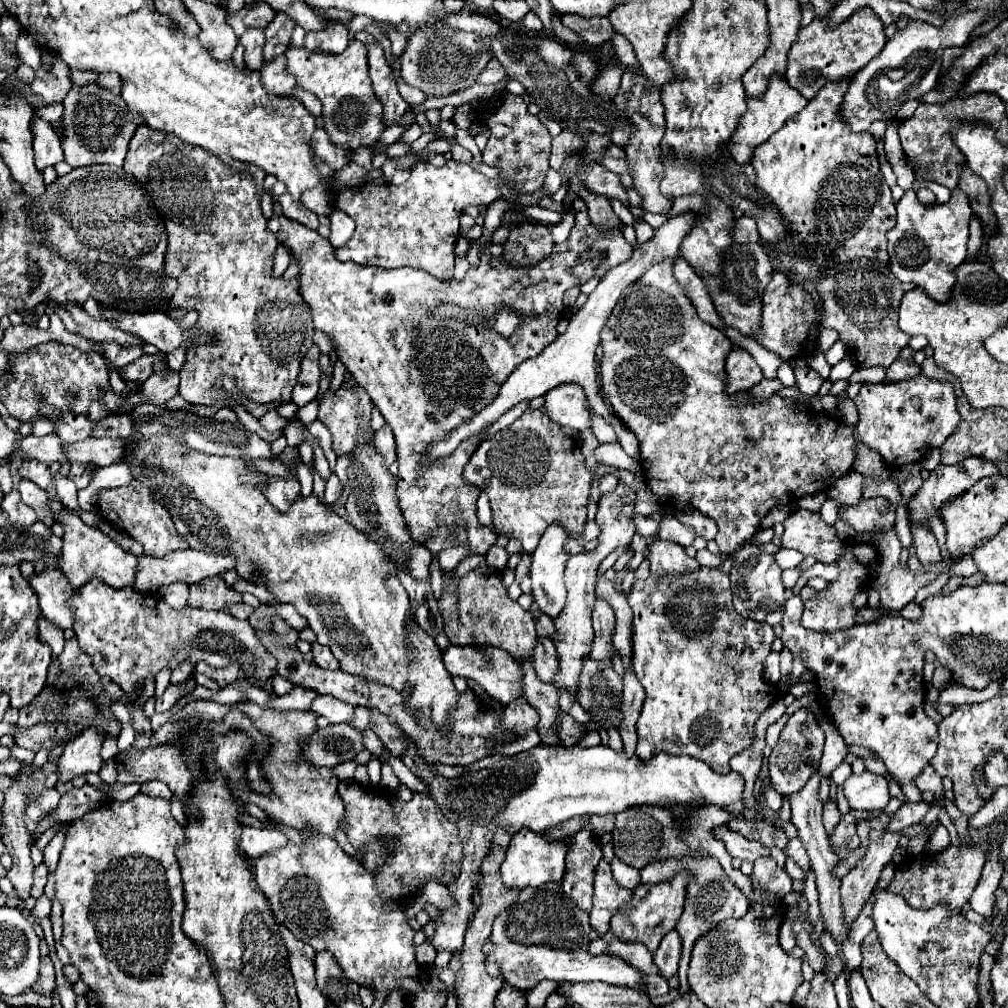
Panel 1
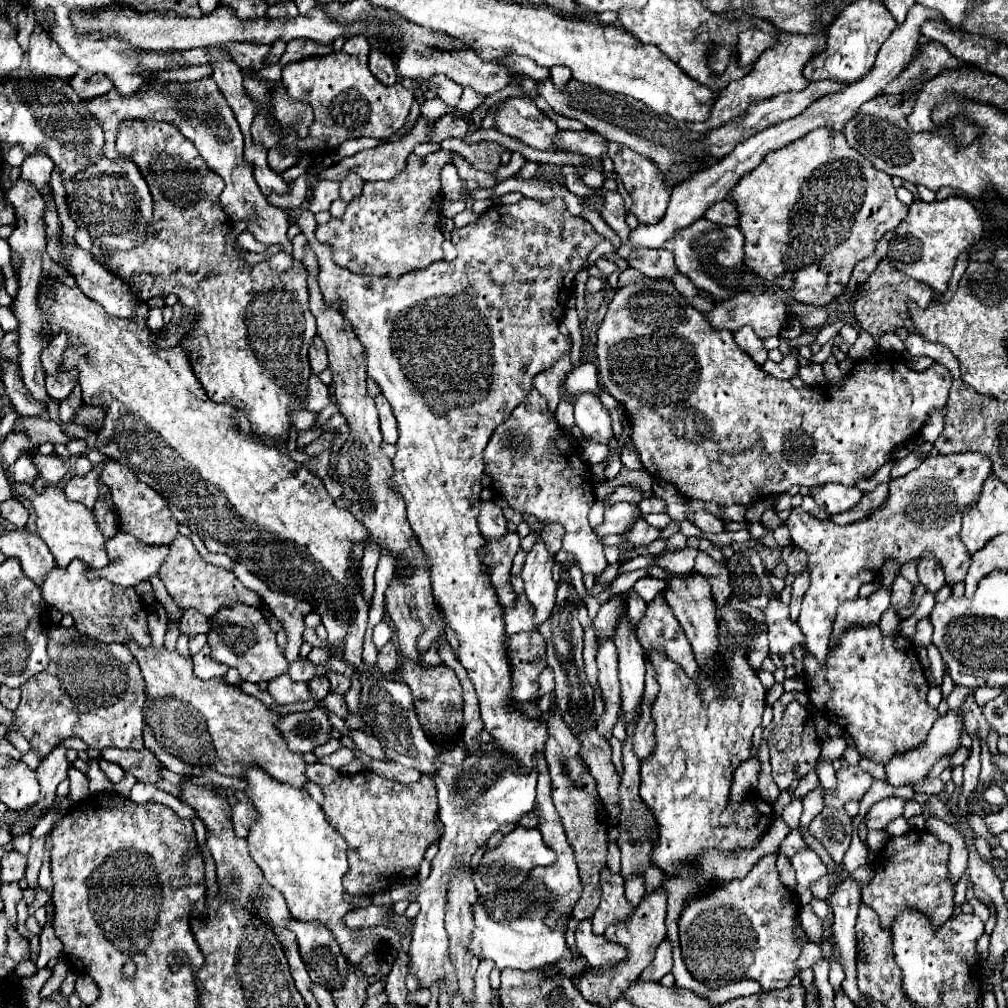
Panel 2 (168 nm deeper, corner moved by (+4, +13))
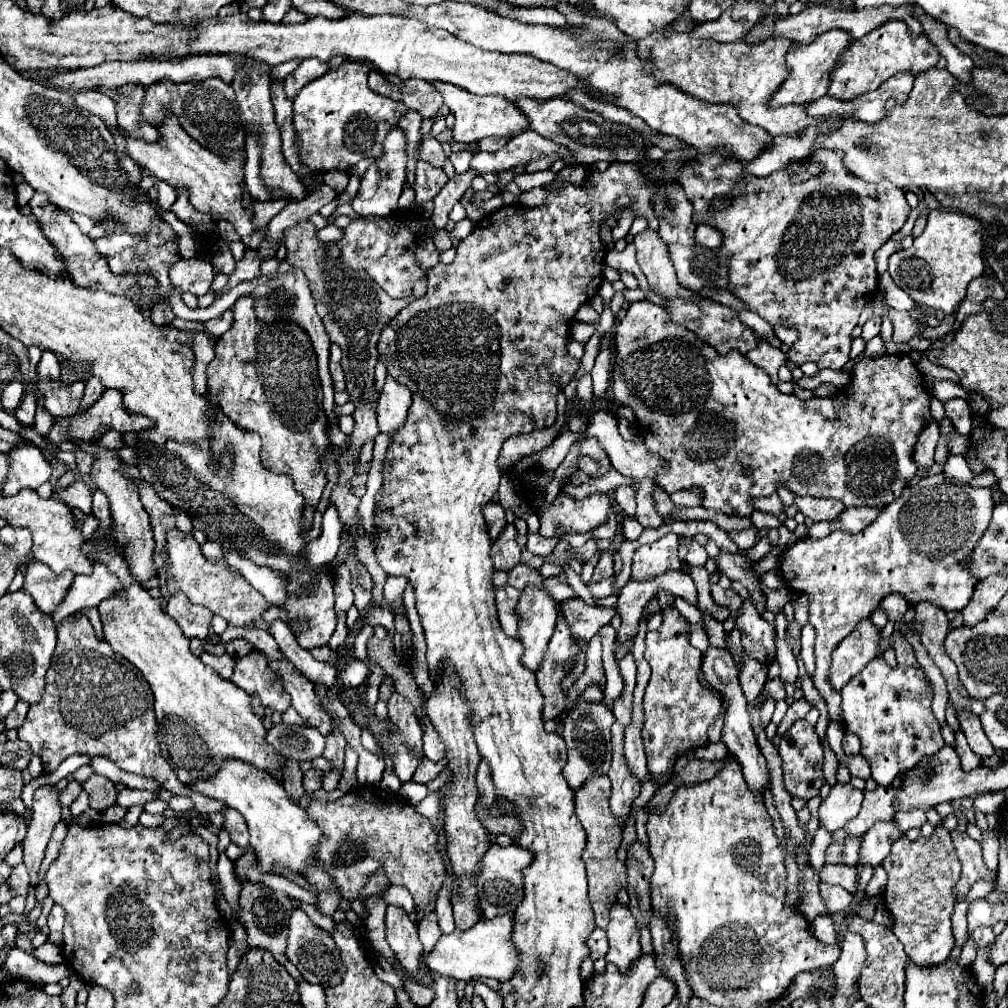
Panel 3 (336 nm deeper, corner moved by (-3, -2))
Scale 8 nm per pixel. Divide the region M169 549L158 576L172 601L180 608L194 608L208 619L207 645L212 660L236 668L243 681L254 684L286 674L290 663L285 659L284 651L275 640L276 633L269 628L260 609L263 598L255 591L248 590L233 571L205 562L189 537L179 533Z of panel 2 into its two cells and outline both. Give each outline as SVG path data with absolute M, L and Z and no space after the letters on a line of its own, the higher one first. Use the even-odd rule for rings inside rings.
M181 533L169 545L170 551L159 570L159 578L165 584L172 601L182 609L194 608L207 619L213 617L219 608L231 603L243 603L247 606L260 607L263 598L255 591L248 590L235 573L223 567L209 564L201 558L190 538Z
M231 603L227 607L219 608L213 617L208 618L210 624L207 634L208 644L211 651L211 658L221 664L226 664L228 667L236 668L242 680L259 684L264 680L270 681L286 674L290 663L285 659L284 651L276 642L276 633L272 632L267 624L267 619L263 616L263 611L260 607L247 606L243 603Z

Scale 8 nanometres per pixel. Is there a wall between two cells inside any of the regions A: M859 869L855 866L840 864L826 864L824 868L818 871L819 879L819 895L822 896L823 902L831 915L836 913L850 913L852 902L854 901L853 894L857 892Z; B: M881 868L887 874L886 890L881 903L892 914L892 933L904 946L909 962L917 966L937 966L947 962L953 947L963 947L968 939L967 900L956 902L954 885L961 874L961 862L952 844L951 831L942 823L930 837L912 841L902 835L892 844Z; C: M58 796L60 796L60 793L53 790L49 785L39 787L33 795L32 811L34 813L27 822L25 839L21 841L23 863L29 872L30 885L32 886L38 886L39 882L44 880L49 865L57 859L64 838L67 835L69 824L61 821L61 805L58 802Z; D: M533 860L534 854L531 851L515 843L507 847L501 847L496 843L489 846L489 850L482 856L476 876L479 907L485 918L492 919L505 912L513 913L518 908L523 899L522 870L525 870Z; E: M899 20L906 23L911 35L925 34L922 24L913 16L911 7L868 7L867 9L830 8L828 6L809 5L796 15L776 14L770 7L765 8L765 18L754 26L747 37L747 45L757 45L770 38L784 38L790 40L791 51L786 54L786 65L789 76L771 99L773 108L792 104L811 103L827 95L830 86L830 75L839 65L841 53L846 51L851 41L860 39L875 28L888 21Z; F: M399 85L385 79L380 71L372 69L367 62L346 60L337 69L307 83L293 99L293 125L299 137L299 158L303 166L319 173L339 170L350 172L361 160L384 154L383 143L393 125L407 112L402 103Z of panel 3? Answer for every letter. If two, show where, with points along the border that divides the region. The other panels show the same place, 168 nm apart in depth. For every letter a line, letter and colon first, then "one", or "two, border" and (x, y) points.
A: two, border (821, 882), (843, 886), (852, 894)
B: two, border (957, 902), (950, 915), (955, 944)
C: two, border (60, 820), (53, 827), (49, 841), (45, 846), (38, 872), (40, 880)
D: one
E: two, border (853, 39), (844, 30), (834, 28), (819, 33), (806, 44), (793, 44)
F: two, border (372, 69), (367, 76), (367, 86), (377, 94), (394, 100), (400, 100)

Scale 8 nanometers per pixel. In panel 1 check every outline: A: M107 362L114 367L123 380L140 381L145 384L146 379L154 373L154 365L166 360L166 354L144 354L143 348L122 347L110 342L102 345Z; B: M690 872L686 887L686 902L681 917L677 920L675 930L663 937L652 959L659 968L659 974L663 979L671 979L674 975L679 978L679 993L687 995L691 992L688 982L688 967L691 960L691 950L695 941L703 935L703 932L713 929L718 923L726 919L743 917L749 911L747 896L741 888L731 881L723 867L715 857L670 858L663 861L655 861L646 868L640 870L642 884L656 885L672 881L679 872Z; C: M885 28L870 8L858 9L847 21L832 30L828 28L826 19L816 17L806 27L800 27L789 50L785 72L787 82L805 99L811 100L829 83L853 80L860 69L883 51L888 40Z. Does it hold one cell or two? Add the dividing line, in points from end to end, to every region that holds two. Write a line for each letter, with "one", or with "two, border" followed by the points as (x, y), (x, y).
A: two, border (144, 354), (141, 354), (132, 362), (115, 369)
B: two, border (675, 929), (679, 938), (677, 974)
C: one

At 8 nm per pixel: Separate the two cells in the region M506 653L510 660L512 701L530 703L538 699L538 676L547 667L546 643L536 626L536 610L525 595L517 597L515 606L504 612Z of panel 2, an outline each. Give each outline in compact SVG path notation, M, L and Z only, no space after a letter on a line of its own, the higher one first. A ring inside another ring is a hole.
M525 595L517 597L515 606L504 612L504 624L506 635L513 636L520 632L533 632L536 626L536 610Z
M538 629L506 635L510 660L512 701L530 703L538 699L538 676L547 667L546 643Z

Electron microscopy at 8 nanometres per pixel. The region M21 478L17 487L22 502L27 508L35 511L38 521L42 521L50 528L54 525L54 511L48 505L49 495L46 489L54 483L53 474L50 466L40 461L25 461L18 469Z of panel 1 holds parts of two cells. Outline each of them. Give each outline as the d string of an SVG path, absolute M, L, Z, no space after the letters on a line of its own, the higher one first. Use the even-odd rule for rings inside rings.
M25 461L18 469L18 475L22 479L28 479L36 483L41 489L49 489L49 485L54 483L53 474L51 474L50 466L40 461Z
M21 478L18 486L17 490L20 493L23 504L35 511L38 521L42 521L51 528L54 525L54 511L48 505L50 498L48 492L28 479Z

